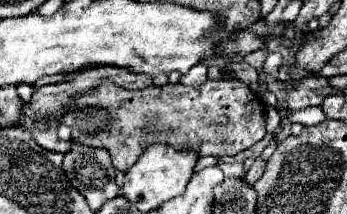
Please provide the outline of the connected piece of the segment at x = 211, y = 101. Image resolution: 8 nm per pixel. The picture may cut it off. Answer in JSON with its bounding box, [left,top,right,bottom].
[61,79,267,171]

